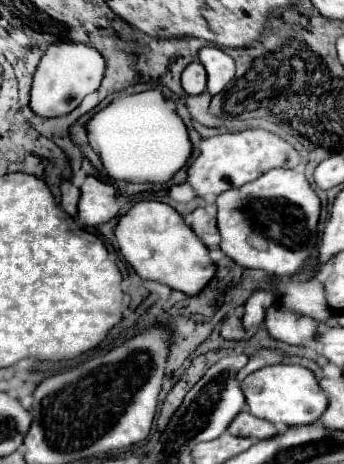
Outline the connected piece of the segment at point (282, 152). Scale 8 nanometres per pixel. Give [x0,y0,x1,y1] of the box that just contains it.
[187,130,301,200]

